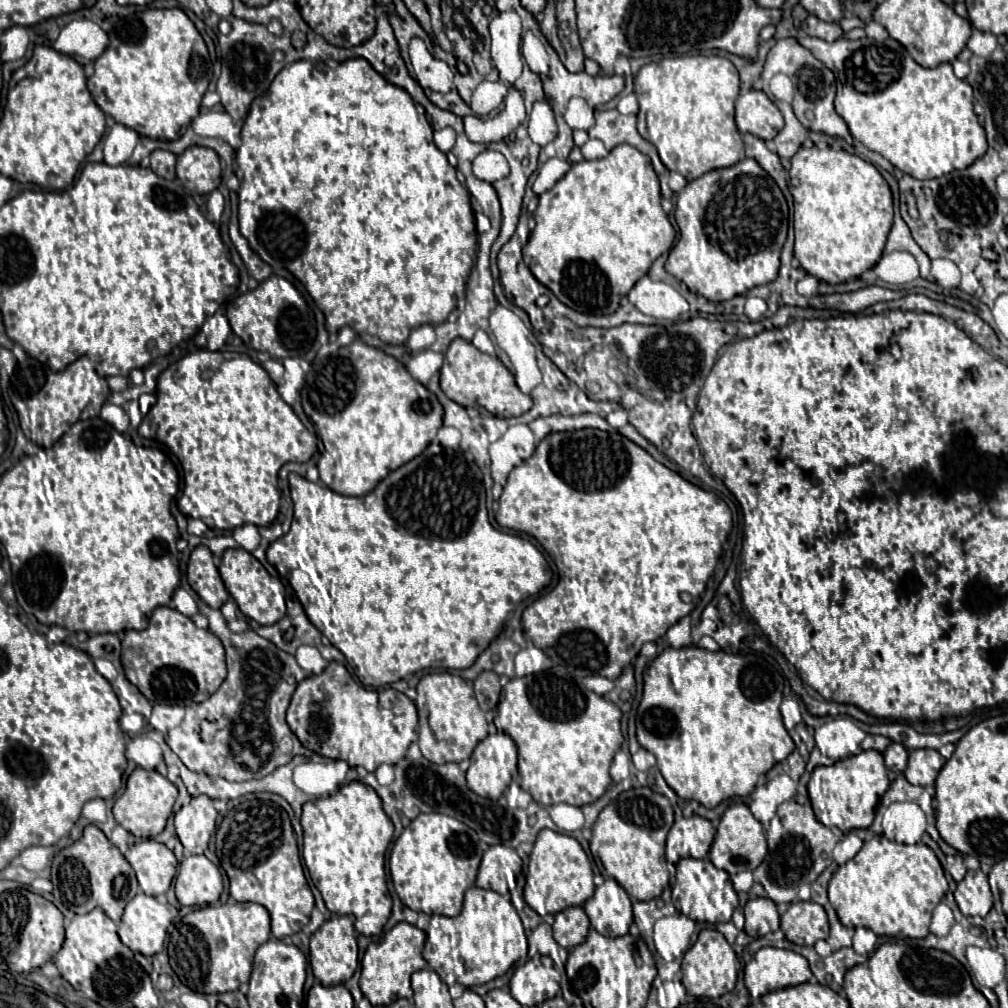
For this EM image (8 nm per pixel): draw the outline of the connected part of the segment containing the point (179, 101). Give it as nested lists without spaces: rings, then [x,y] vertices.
[[[146,8],[130,18],[122,18],[108,32],[106,50],[94,60],[94,74],[88,78],[88,90],[94,102],[110,114],[118,124],[136,130],[140,136],[152,140],[178,140],[184,134],[184,126],[200,112],[200,102],[208,90],[212,78],[212,62],[208,48],[192,24],[192,20],[180,8]]]

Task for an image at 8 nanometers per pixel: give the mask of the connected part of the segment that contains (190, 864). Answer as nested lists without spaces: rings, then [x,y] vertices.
[[[186,856],[176,876],[176,898],[182,906],[206,906],[222,894],[220,870],[206,856]]]

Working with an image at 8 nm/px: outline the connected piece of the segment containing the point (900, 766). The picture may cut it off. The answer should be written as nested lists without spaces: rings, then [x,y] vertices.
[[[892,742],[892,744],[886,748],[886,752],[884,752],[884,760],[886,760],[886,766],[888,766],[892,772],[900,774],[900,772],[906,768],[908,752],[906,752],[906,748],[904,748],[902,744],[894,744],[894,742]]]

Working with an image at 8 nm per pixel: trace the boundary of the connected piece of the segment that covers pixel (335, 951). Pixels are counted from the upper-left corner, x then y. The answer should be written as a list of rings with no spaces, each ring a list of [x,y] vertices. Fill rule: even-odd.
[[[332,916],[310,936],[310,966],[314,978],[322,986],[334,986],[346,982],[358,966],[358,946],[356,946],[356,928],[352,916]]]

